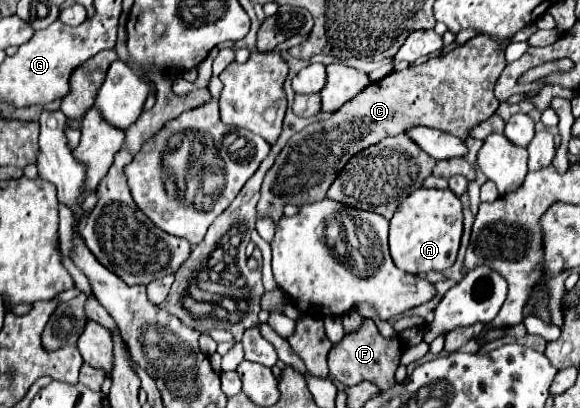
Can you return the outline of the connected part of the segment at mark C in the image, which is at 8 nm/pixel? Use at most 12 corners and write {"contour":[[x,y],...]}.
{"contour":[[467,45],[371,83],[287,141],[259,217],[321,201],[355,153],[415,125],[467,139],[505,51]]}

